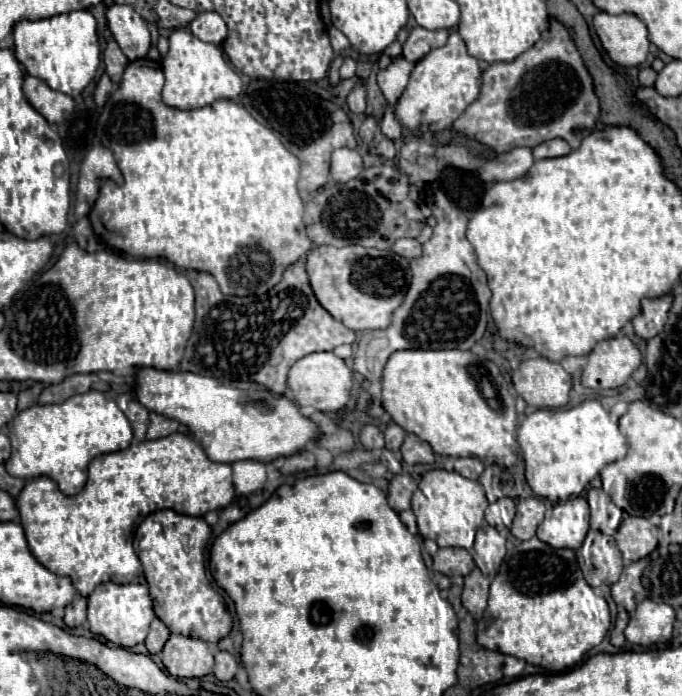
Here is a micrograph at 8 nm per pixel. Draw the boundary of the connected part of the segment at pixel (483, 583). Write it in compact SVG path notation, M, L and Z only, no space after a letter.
M473 569L465 577L463 605L475 621L483 617L483 611L487 609L487 597L489 597L489 579L479 569Z

